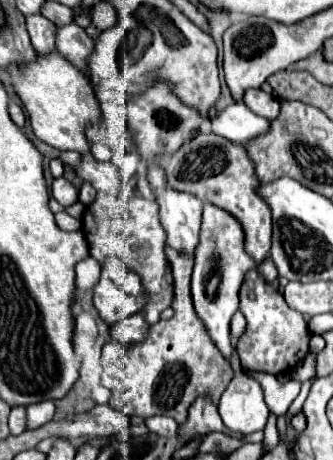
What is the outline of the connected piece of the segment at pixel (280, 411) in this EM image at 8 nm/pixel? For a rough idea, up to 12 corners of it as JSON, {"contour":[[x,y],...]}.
{"contour":[[244,369],[264,391],[274,415],[284,415],[302,383],[278,383],[274,375]]}

